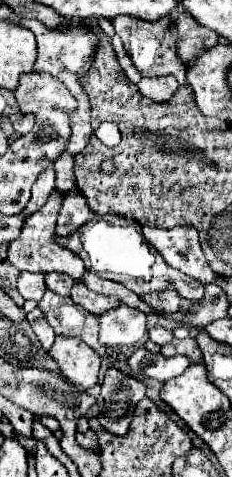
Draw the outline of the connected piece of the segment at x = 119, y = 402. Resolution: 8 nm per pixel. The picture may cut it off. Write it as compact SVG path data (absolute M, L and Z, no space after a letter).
M109 368L97 400L101 426L117 436L127 434L133 410L141 398L145 398L145 384L141 380L127 376L117 368Z

